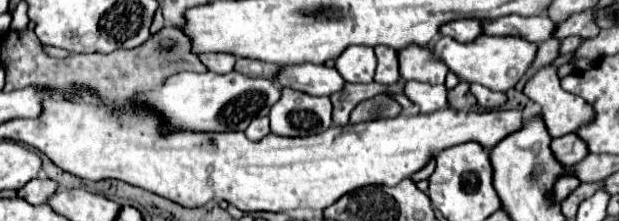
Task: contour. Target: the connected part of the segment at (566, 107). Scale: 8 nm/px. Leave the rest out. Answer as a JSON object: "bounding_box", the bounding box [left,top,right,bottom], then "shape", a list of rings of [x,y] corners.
{"bounding_box":[523,52,595,138],"shape":[[[571,52],[555,58],[555,62],[551,62],[551,66],[543,66],[543,70],[537,70],[527,80],[527,84],[523,86],[523,92],[541,108],[541,112],[545,116],[545,122],[547,122],[547,128],[549,128],[549,132],[551,132],[553,138],[569,134],[569,132],[575,132],[575,130],[579,130],[579,126],[587,126],[595,118],[595,110],[591,108],[589,102],[583,102],[583,98],[579,98],[579,96],[575,96],[571,92],[565,92],[559,86],[557,70],[559,70],[559,66],[563,66],[563,64],[569,62],[573,54],[574,52]]]}

